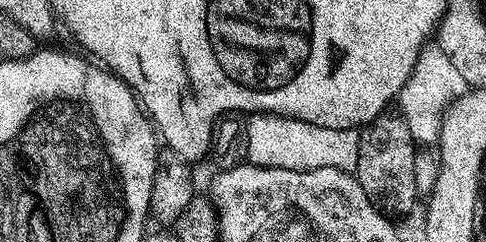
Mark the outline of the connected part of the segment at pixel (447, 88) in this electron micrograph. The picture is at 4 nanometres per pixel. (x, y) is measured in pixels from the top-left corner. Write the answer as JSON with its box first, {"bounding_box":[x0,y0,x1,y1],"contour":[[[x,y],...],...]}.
{"bounding_box":[399,44,469,148],"contour":[[[437,44],[426,45],[399,95],[399,113],[407,128],[411,130],[414,143],[425,148],[432,147],[441,137],[441,125],[446,109],[452,102],[463,97],[469,89],[467,81],[463,80],[451,60],[441,51],[441,47]]]}

